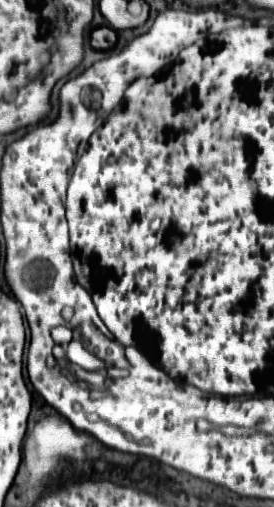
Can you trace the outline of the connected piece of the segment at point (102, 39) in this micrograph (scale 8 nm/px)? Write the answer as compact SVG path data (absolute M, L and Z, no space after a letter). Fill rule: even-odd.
M100 26L96 30L92 30L90 34L90 44L94 50L108 50L116 44L116 30L112 30L110 26Z

